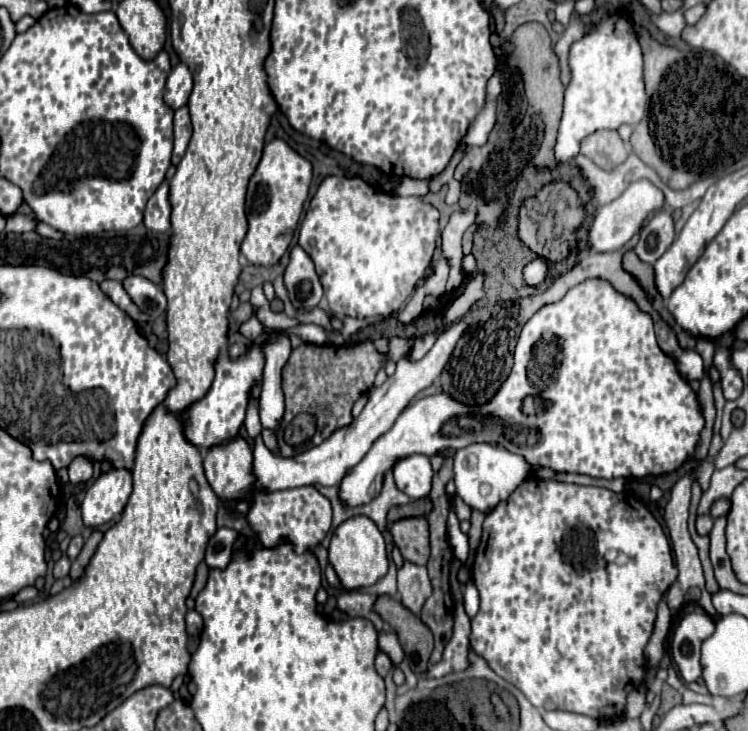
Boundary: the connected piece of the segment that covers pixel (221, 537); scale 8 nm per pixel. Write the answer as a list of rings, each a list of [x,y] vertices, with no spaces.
[[[219,527],[215,531],[215,535],[209,539],[207,551],[205,551],[205,563],[209,567],[217,567],[217,569],[225,569],[227,563],[231,561],[233,555],[233,541],[239,537],[239,531],[227,529],[227,527]]]

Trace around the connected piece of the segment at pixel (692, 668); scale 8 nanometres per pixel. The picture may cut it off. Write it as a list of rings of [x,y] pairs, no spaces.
[[[705,612],[687,613],[675,627],[675,641],[671,637],[671,655],[679,667],[685,683],[697,681],[701,677],[699,649],[701,643],[713,633],[715,621]]]

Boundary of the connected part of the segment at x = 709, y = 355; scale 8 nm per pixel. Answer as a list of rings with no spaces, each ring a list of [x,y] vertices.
[[[699,339],[699,341],[697,341],[697,353],[703,357],[705,365],[711,365],[711,363],[713,363],[713,355],[715,355],[715,347],[713,347],[711,341]]]

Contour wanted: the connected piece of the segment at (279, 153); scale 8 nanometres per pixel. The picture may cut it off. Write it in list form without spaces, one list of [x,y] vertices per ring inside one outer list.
[[[273,139],[263,147],[263,157],[249,179],[245,213],[249,219],[249,231],[241,243],[241,253],[253,265],[273,267],[281,261],[293,239],[299,223],[303,203],[309,197],[313,167],[297,151],[293,151],[283,139]]]

